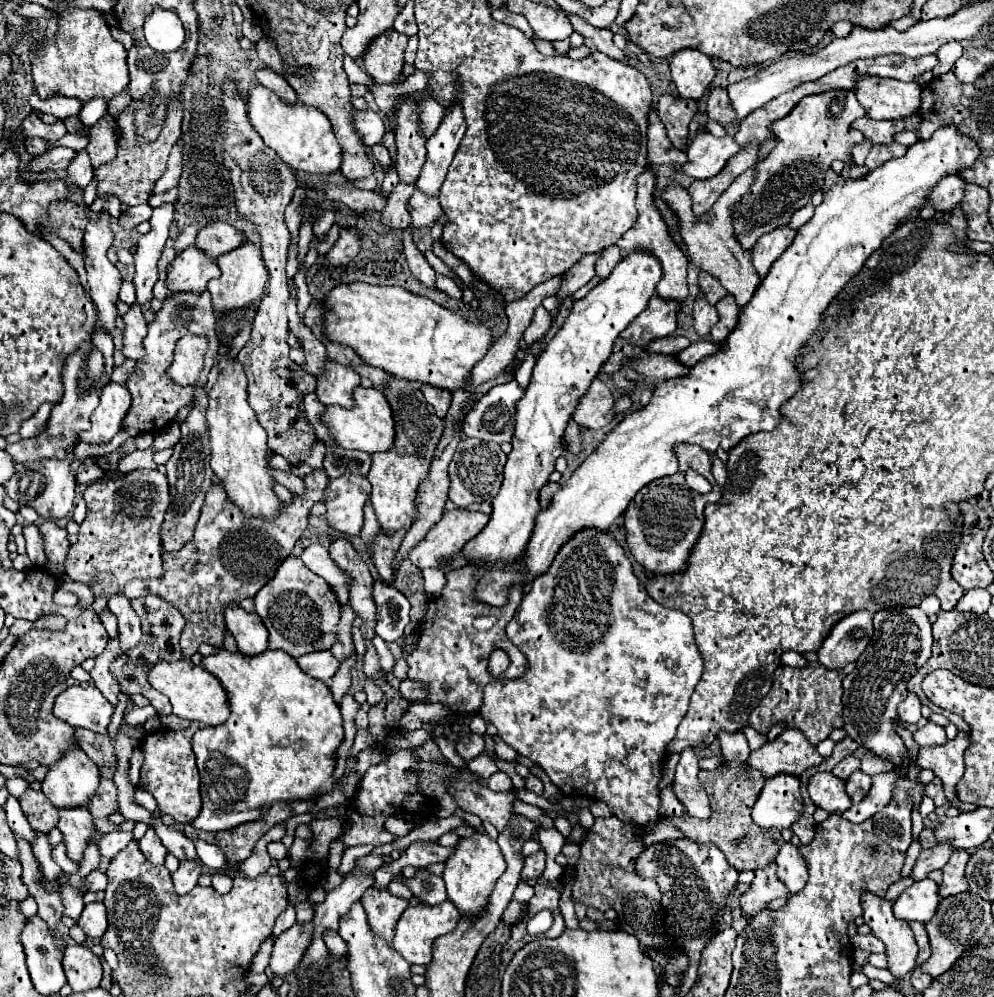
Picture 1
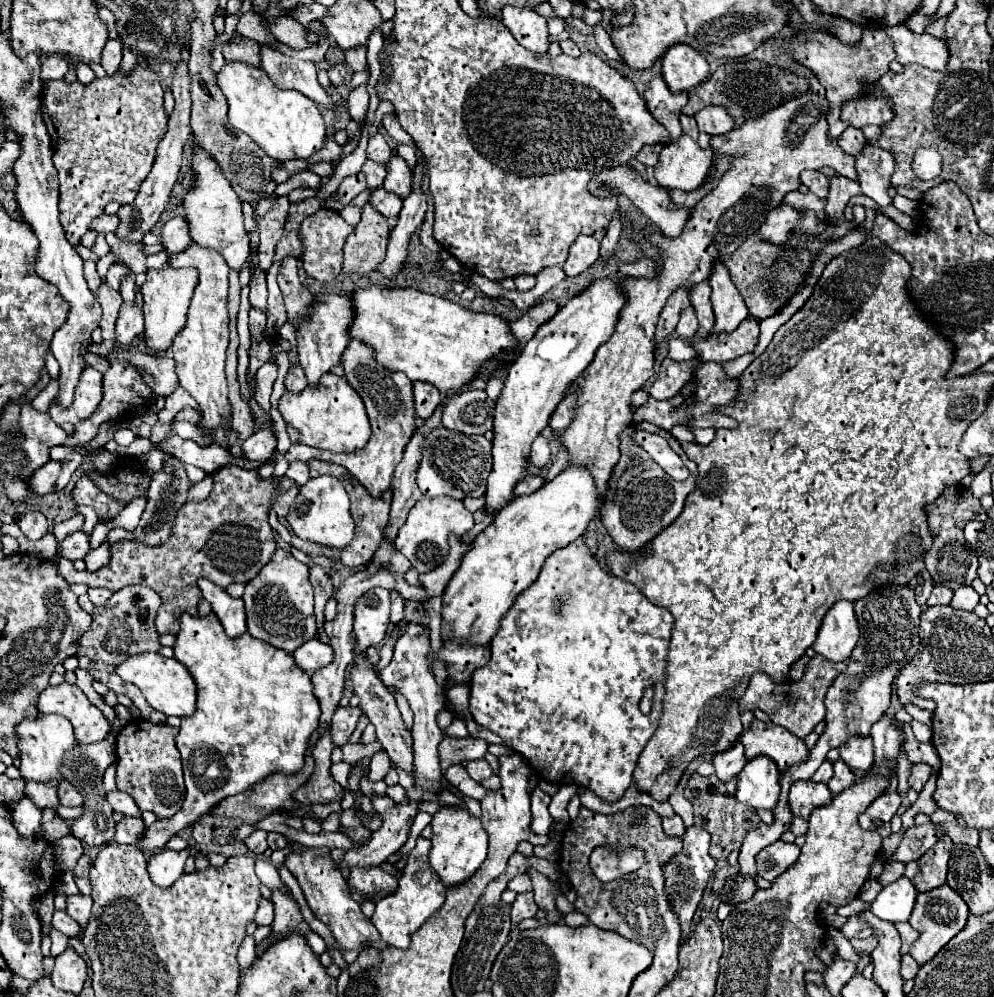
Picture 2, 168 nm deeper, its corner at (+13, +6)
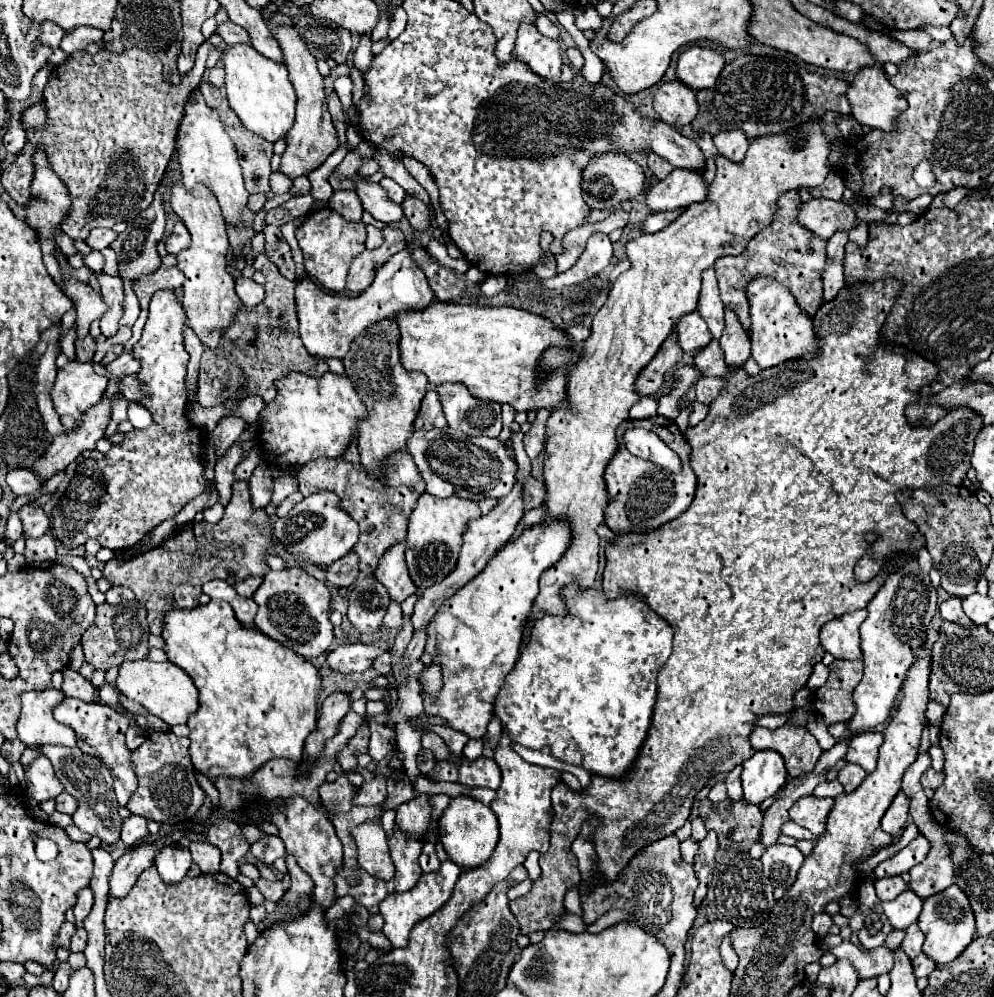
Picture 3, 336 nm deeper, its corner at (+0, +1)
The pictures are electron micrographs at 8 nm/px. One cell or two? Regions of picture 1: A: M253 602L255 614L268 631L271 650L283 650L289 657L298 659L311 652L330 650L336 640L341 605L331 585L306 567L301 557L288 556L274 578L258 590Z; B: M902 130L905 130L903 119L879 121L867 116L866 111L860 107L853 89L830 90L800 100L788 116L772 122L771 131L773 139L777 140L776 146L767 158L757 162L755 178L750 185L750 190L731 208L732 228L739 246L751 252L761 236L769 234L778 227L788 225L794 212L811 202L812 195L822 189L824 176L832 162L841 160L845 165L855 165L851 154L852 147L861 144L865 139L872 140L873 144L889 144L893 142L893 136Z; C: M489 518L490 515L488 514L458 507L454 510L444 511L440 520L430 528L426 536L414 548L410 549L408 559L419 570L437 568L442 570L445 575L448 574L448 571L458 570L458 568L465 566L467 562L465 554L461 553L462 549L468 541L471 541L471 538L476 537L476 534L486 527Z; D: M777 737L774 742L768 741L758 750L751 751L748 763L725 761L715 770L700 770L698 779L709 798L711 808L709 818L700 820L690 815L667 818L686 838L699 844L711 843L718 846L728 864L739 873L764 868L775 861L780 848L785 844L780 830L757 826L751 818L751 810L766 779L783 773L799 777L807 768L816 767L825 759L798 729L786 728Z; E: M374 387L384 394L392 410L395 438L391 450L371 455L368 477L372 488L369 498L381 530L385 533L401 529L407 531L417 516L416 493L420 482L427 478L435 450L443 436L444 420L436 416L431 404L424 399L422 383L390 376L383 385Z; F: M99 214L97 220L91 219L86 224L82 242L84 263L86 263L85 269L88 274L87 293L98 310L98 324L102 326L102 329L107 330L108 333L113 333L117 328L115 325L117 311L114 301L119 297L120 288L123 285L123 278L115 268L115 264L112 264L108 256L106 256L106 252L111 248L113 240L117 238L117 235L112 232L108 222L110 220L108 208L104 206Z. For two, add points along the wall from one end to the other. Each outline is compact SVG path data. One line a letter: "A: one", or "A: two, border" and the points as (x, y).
A: one
B: two, border (866, 116), (858, 117), (851, 124), (864, 139)
C: one
D: two, border (747, 763), (757, 769), (766, 778)
E: one
F: one

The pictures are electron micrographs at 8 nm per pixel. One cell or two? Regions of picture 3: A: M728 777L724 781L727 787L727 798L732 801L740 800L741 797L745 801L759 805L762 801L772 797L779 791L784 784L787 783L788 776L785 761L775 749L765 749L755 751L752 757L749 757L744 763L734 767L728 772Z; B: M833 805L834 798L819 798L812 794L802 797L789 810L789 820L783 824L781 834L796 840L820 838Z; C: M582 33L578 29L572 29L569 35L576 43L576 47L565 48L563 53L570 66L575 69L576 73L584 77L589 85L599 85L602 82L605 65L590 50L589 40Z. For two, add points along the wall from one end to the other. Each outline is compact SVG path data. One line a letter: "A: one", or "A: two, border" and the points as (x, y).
A: two, border (741, 764), (739, 779), (742, 787), (742, 796)
B: two, border (789, 820), (791, 819), (803, 826), (814, 838)
C: two, border (575, 48), (583, 58), (583, 64), (579, 72)

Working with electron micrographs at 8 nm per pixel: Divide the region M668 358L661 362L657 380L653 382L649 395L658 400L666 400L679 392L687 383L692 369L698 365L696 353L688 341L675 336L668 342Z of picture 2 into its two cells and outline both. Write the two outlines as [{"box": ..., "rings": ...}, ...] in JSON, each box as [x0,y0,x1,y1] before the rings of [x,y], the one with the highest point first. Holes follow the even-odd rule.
[{"box":[668,336,696,361],"rings":[[[675,336],[669,339],[668,346],[668,358],[672,358],[672,360],[686,361],[688,359],[696,359],[695,350],[693,350],[688,341],[682,338]]]},{"box":[649,358,698,400],"rings":[[[665,358],[661,362],[661,368],[657,376],[657,380],[653,382],[649,395],[658,400],[666,400],[679,392],[680,387],[687,383],[692,369],[698,365],[696,359],[688,359],[686,361],[676,361],[672,358]]]}]

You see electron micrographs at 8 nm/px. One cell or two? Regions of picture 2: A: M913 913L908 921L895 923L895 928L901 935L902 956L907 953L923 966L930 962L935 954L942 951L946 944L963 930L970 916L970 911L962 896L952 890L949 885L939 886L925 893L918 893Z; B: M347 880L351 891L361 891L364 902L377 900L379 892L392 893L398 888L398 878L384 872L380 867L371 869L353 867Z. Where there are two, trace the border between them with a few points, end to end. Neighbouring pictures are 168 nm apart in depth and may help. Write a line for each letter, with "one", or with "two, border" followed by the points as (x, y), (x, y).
A: two, border (908, 920), (908, 923), (918, 933), (908, 952)
B: one

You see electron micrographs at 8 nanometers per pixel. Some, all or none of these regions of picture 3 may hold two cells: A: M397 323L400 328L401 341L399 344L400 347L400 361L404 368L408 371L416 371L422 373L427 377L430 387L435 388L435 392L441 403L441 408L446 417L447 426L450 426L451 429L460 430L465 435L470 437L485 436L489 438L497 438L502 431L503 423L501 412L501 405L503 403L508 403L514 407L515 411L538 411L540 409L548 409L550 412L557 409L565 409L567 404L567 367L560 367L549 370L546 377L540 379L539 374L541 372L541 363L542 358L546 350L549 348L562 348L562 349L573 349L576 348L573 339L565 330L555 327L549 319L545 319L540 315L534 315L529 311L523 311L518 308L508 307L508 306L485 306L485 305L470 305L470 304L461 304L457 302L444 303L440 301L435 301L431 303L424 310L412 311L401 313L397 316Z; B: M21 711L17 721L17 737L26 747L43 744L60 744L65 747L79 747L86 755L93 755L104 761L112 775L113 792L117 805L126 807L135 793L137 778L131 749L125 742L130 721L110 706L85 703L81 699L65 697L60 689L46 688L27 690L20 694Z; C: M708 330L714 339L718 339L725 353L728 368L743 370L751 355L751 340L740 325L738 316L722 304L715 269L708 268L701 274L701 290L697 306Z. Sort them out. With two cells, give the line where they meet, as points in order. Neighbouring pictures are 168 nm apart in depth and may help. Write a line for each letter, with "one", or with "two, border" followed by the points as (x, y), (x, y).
A: two, border (434, 387), (441, 382), (461, 382), (472, 395), (495, 401), (500, 405)
B: two, border (65, 697), (52, 711), (52, 715), (72, 730), (77, 745)
C: two, border (725, 308), (723, 329), (719, 339)

